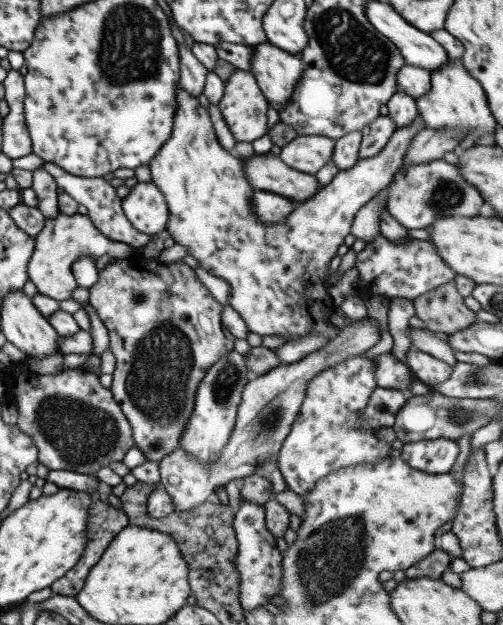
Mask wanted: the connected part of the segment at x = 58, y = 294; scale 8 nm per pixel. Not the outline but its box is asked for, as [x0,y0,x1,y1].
[27,215,136,301]

